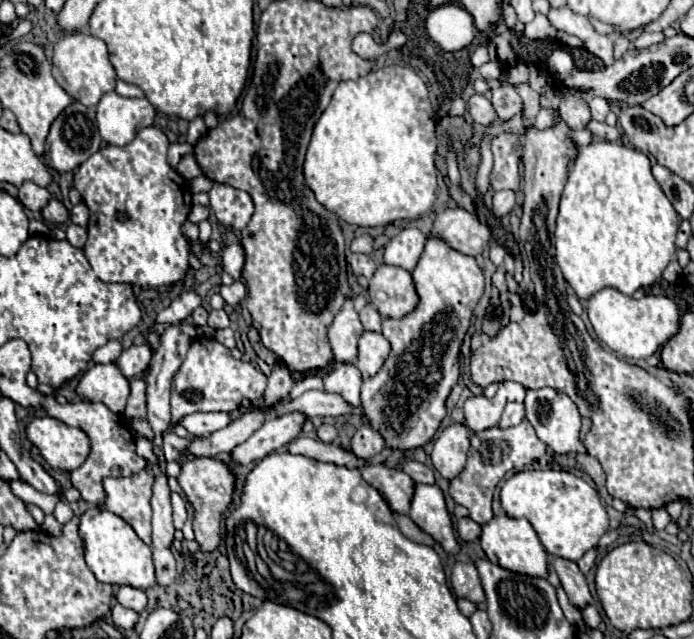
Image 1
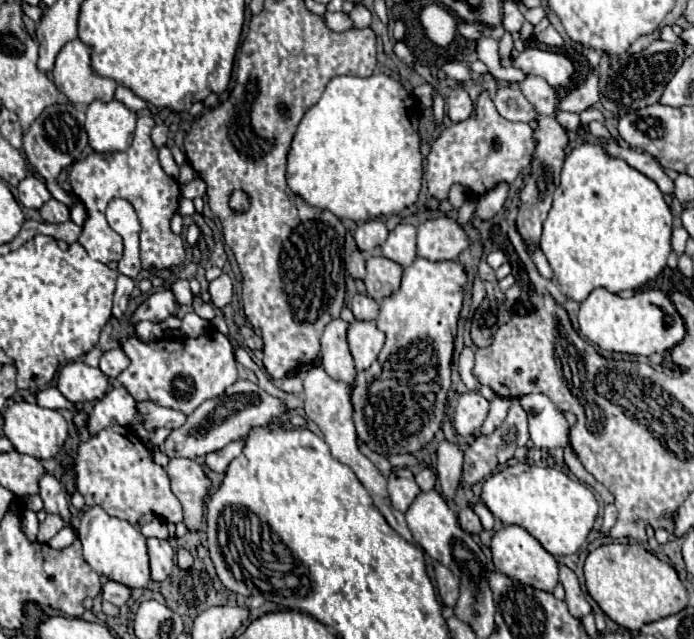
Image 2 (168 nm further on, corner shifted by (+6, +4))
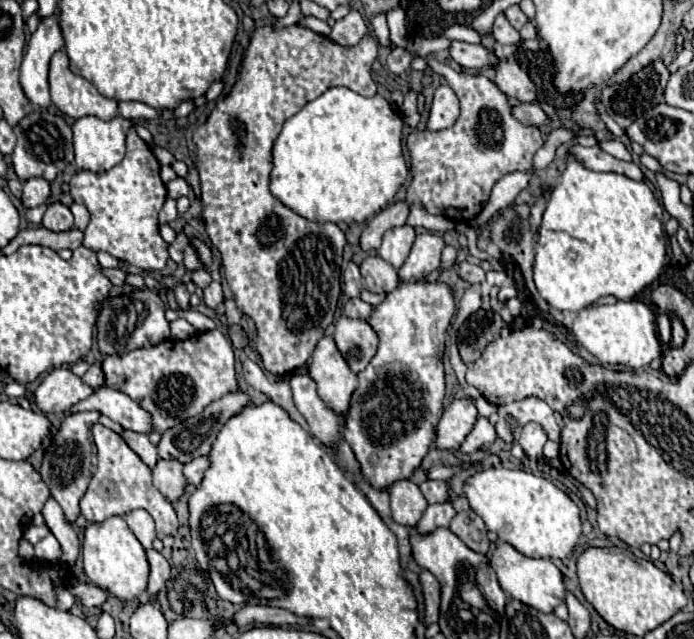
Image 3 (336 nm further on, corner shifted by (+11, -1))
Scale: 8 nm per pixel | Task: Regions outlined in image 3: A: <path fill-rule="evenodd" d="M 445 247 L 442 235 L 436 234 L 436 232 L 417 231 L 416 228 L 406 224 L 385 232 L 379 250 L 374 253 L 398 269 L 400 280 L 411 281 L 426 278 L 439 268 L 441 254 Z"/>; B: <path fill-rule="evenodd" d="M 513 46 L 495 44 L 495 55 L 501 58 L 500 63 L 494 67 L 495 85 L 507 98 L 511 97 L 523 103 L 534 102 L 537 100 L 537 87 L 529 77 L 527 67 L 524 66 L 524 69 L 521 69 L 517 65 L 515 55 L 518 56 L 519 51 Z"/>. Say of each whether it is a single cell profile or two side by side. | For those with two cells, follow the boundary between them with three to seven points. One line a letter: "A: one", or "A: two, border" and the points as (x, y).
A: two, border (417, 231), (412, 247), (399, 269)
B: one

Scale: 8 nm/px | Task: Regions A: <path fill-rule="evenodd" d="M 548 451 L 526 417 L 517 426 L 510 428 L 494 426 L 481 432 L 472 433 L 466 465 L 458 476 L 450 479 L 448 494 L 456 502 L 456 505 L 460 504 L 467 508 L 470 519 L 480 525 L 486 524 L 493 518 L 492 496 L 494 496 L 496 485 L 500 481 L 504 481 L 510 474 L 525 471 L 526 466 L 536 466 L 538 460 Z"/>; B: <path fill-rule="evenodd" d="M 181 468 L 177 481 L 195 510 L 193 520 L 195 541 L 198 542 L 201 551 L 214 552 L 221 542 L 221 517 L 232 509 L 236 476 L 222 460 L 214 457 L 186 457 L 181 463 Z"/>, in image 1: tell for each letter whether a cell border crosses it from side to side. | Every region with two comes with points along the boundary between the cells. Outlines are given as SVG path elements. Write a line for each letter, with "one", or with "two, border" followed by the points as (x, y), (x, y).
A: one
B: one

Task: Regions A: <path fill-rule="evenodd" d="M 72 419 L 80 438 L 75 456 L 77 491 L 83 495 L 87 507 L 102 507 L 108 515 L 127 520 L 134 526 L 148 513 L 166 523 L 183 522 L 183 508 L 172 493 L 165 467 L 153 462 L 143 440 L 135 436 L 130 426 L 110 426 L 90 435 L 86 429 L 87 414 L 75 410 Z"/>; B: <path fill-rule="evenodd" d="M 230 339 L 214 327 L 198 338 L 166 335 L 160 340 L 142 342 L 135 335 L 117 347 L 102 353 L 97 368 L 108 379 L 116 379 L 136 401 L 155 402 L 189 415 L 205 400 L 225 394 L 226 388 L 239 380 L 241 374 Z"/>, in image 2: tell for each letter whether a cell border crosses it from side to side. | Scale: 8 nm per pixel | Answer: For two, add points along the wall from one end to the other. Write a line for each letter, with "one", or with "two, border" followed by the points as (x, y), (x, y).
A: one
B: two, border (121, 347), (129, 363), (116, 378)

